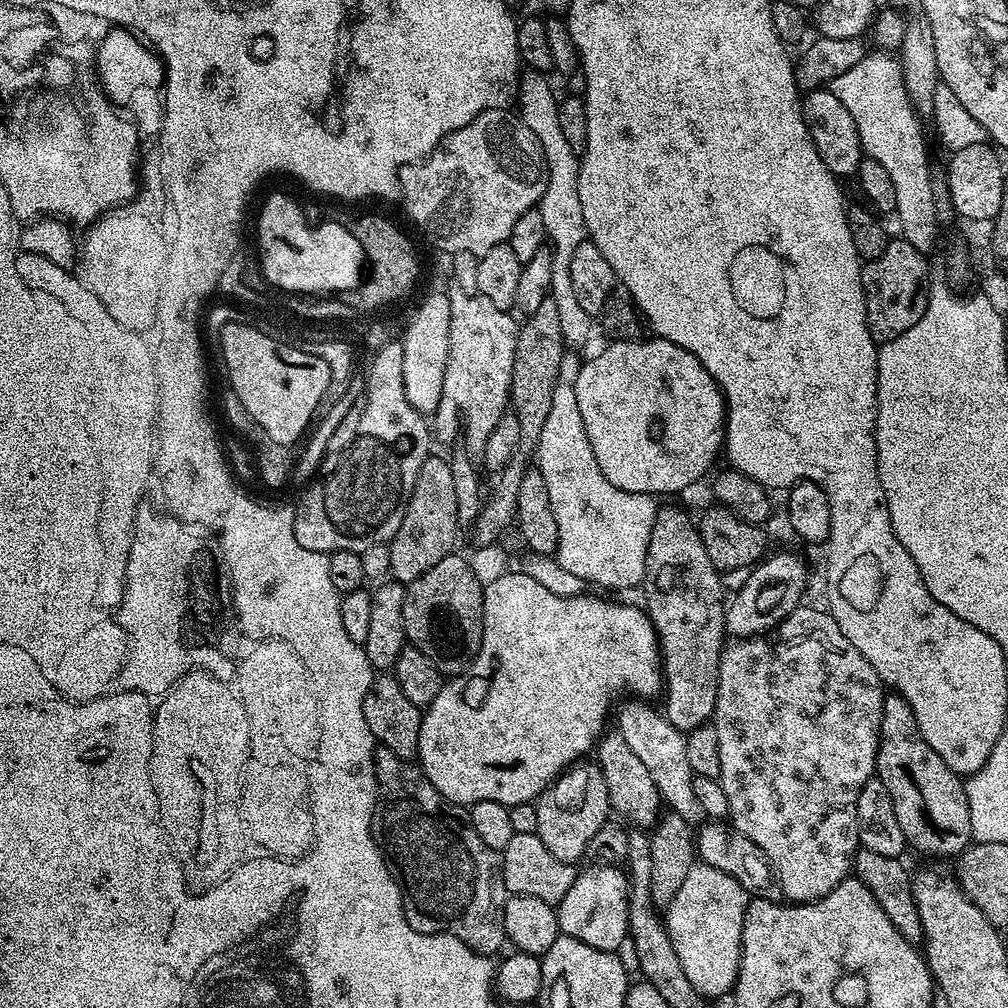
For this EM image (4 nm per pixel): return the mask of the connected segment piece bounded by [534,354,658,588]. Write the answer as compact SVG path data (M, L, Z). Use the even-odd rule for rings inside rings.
M572 354L562 358L550 414L543 423L534 459L542 478L546 478L550 506L558 521L558 546L554 555L565 570L570 570L585 585L632 588L636 584L637 587L644 582L646 550L650 546L650 530L658 504L646 494L618 490L618 486L606 482L606 474L602 474L598 458L594 458L590 438L586 438L586 426L582 426L582 414L578 410L578 394L574 394L581 363L581 357Z

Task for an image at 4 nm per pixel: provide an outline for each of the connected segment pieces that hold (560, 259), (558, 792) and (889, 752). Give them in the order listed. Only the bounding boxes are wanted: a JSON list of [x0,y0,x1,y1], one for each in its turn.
[[518,74,594,345],[534,762,610,864],[874,694,973,858]]

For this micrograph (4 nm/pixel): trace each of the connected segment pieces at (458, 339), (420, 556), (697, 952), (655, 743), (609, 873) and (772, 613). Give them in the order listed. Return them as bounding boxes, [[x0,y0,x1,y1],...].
[[434,286,518,454],[388,454,461,586],[666,862,750,998],[618,702,705,826],[558,863,628,952],[724,552,808,638]]

